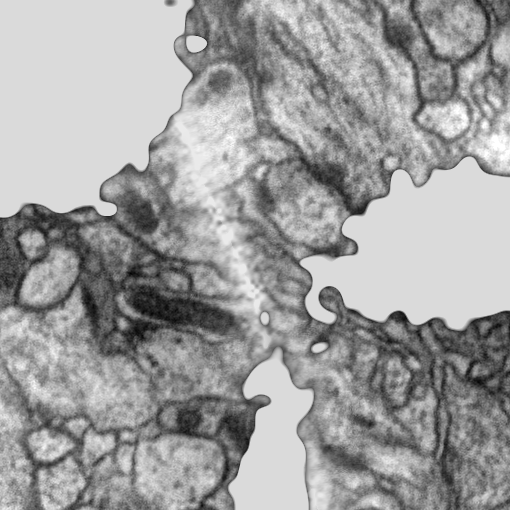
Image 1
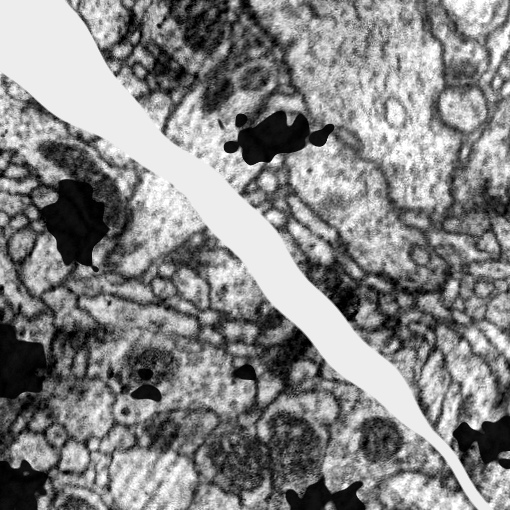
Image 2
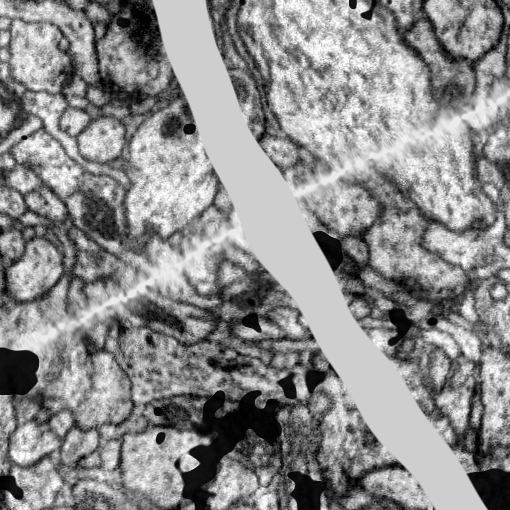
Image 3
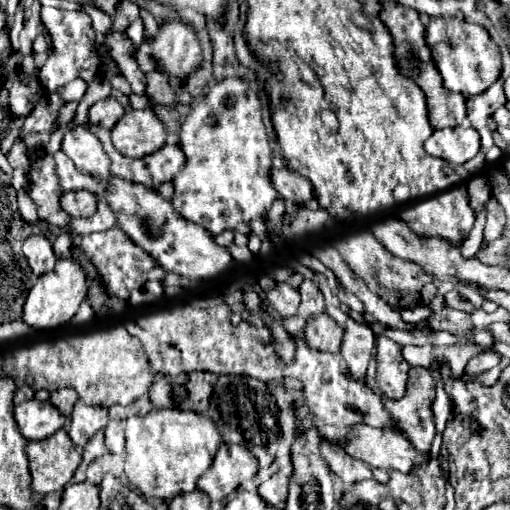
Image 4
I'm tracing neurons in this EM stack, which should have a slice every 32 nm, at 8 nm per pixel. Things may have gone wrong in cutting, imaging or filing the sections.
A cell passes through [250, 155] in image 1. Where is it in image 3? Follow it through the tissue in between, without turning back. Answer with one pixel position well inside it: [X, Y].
[171, 159]

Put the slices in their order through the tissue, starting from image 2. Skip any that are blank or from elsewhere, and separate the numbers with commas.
2, 3, 1, 4

